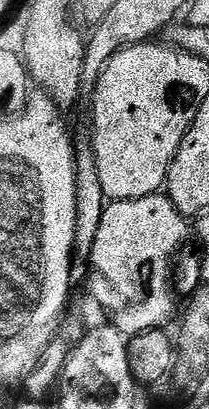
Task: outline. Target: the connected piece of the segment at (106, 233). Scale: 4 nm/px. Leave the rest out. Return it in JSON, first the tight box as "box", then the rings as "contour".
{"box":[88,192,187,336],"contour":[[[162,192],[127,202],[111,201],[105,207],[95,243],[88,253],[90,290],[94,293],[99,308],[110,317],[107,318],[109,325],[116,327],[121,334],[133,336],[169,327],[169,322],[174,318],[174,294],[176,295],[172,285],[172,263],[175,261],[174,253],[181,248],[182,241],[186,238],[186,225],[187,219]]]}

